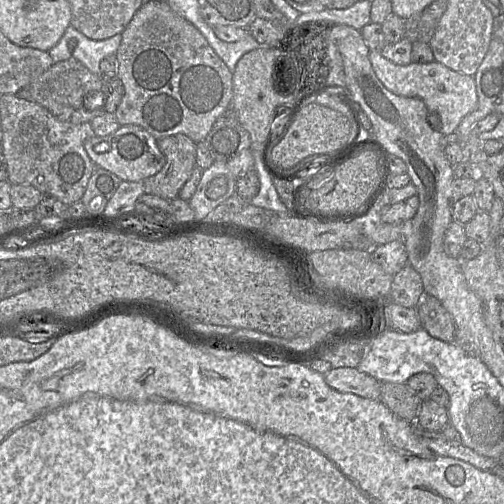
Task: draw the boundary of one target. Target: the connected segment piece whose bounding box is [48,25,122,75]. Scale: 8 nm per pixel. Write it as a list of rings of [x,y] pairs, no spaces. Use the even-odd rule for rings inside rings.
[[[70,25],[48,53],[53,63],[76,59],[92,73],[99,75],[100,62],[105,57],[116,54],[121,40],[122,35],[116,34],[105,40],[95,41]]]

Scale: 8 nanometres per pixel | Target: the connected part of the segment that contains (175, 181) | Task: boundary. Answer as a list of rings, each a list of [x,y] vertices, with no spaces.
[[[175,134],[158,139],[158,147],[166,162],[159,172],[142,181],[144,193],[173,200],[196,165],[196,143],[184,134]]]

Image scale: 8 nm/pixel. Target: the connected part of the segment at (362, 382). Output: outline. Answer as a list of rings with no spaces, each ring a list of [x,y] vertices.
[[[356,368],[331,369],[324,375],[325,382],[334,390],[362,398],[380,400],[380,382]]]

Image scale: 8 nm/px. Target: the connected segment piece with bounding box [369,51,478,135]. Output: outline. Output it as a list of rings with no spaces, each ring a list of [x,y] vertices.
[[[370,51],[369,60],[376,76],[389,91],[400,96],[420,98],[430,113],[437,113],[444,135],[455,132],[462,119],[478,106],[474,76],[454,71],[436,60],[398,65],[376,51]]]

